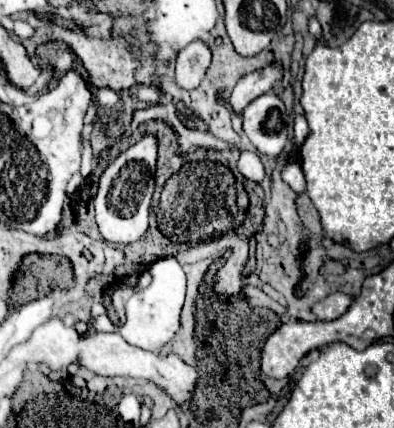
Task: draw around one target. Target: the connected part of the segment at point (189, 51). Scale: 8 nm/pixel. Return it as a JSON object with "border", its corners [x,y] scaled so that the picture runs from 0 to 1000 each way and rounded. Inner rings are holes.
{"border":[[[515,96],[480,100],[449,133],[444,189],[459,208],[495,208],[525,171],[536,147],[536,119]]]}

